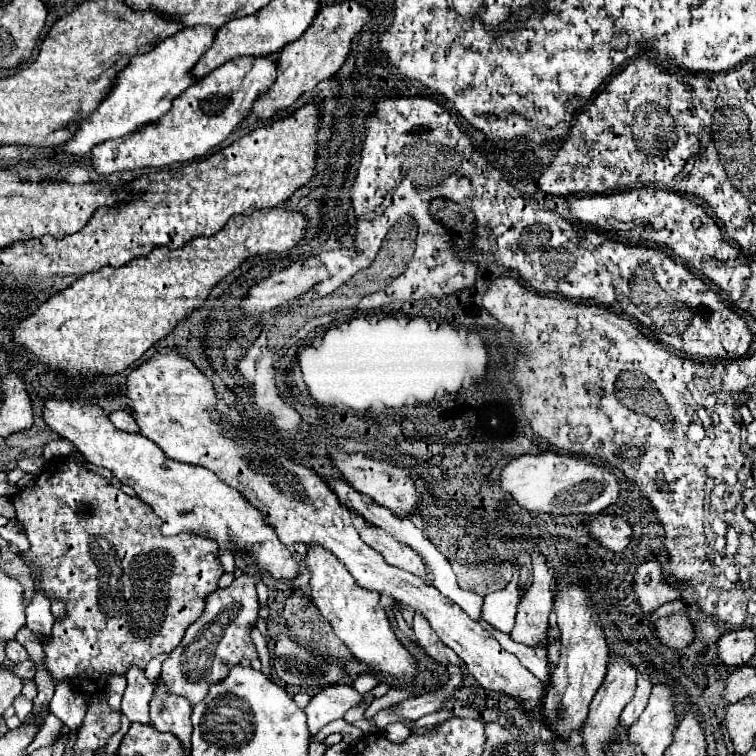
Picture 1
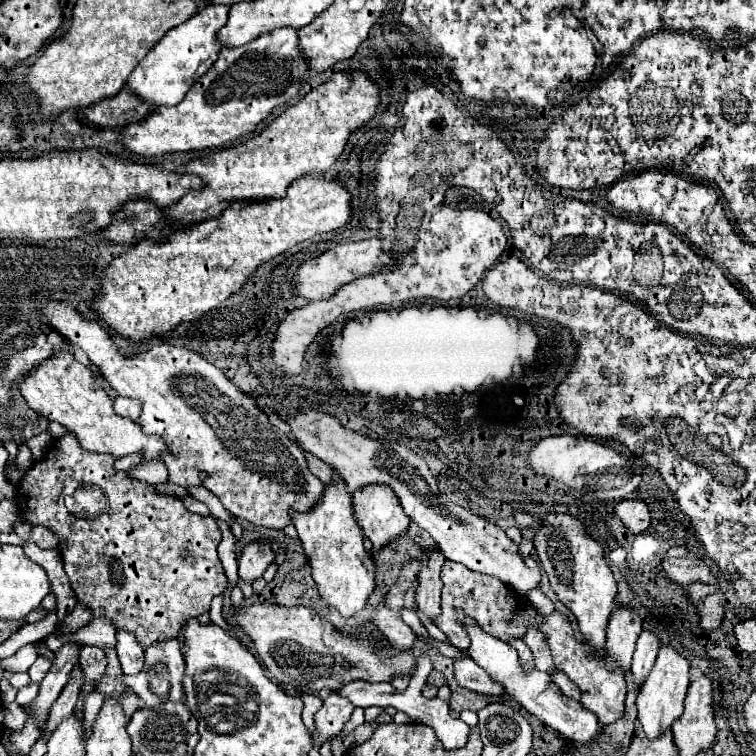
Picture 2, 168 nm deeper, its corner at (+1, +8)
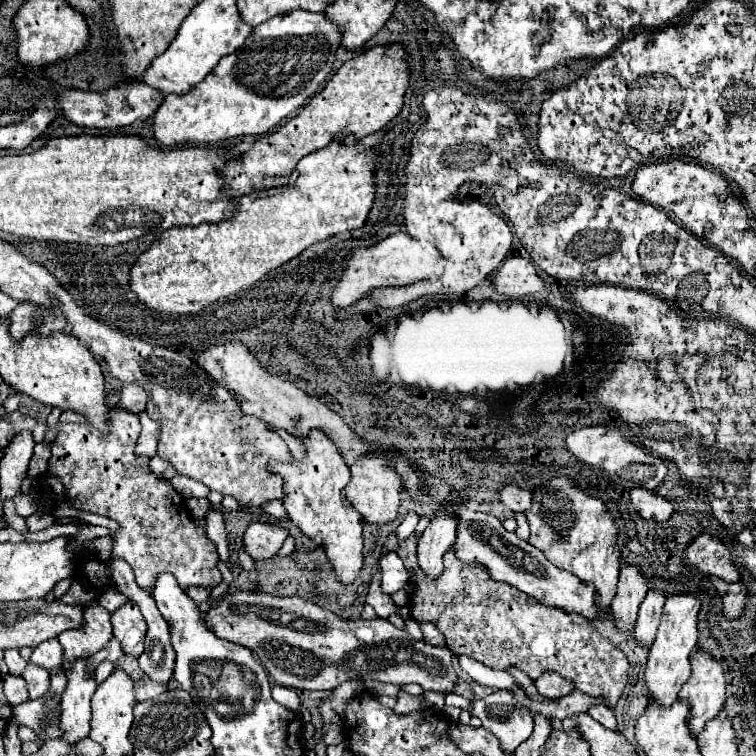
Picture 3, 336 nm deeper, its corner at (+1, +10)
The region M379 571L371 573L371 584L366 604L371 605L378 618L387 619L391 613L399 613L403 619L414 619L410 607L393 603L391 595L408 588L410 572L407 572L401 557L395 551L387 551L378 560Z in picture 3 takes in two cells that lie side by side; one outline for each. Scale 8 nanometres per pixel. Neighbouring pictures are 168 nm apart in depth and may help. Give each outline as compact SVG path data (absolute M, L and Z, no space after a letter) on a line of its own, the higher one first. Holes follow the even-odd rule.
M387 551L378 560L381 590L391 596L400 589L408 588L410 572L395 551Z
M379 571L371 573L371 584L369 584L369 592L366 597L366 604L371 605L378 618L387 619L391 613L399 613L403 619L414 619L411 615L410 607L400 607L393 603L391 596L384 593L381 590L380 579L381 575Z

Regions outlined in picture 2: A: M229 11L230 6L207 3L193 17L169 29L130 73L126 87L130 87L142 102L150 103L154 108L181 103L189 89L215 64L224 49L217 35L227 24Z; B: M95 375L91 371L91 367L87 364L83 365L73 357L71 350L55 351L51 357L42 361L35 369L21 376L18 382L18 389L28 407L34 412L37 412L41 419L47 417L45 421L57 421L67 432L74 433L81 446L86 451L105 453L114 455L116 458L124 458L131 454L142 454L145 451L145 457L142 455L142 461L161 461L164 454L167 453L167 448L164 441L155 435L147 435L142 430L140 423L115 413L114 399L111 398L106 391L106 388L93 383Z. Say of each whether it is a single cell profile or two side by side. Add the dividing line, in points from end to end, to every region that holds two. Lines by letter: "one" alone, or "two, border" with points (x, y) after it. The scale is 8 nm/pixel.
A: one
B: one

